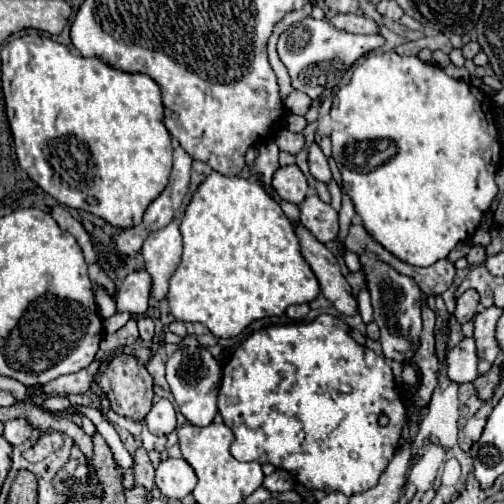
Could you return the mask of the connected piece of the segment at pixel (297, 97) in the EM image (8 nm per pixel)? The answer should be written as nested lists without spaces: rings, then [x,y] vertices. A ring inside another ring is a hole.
[[[294,90],[294,92],[286,98],[286,110],[292,112],[292,114],[302,114],[302,116],[304,116],[304,114],[308,112],[310,104],[312,104],[310,96],[304,94],[304,92],[298,92],[298,90]]]

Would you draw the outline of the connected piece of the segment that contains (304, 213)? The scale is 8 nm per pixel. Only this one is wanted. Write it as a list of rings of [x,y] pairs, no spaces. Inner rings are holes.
[[[310,194],[300,202],[300,222],[306,226],[320,242],[330,242],[338,236],[338,214],[336,210],[322,202],[318,194]]]

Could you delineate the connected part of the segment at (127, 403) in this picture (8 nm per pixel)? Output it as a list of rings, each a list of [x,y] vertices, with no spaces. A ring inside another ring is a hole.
[[[124,352],[112,356],[100,374],[100,388],[104,390],[106,398],[110,400],[114,412],[134,418],[134,420],[144,420],[144,416],[150,412],[152,398],[154,398],[152,386],[154,386],[154,380],[152,380],[150,372],[146,370],[146,366],[136,356],[124,354]]]

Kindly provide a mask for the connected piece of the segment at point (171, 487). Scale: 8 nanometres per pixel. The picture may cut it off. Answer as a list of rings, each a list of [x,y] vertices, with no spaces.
[[[168,458],[158,464],[154,482],[164,498],[182,500],[194,490],[196,474],[192,472],[192,466],[184,458],[176,458],[176,460]]]

